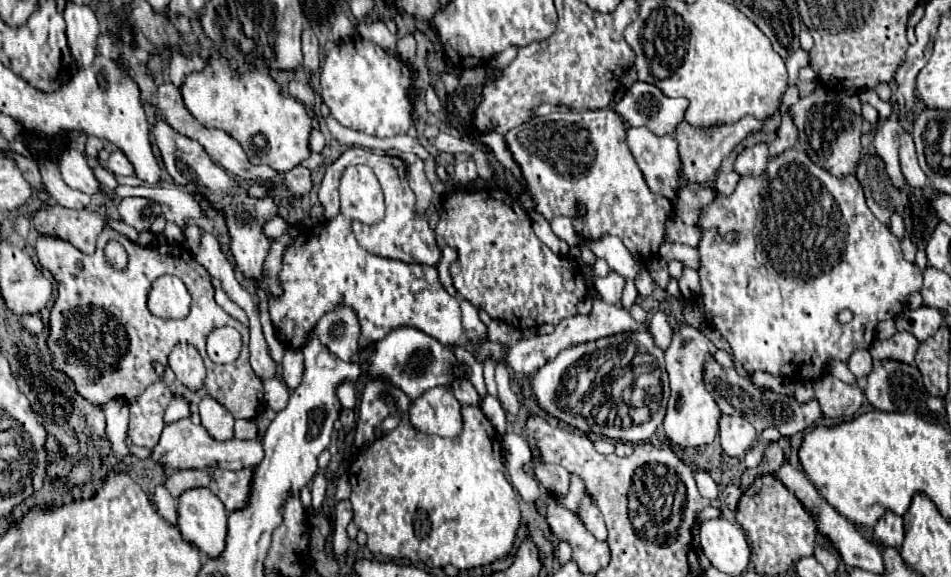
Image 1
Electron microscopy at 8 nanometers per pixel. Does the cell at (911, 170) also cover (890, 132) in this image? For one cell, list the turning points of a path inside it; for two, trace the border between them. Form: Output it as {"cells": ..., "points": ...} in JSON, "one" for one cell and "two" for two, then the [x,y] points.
{"cells":"two","points":[[906,187],[904,175],[902,175],[899,162],[899,140],[900,137],[907,130]]}

